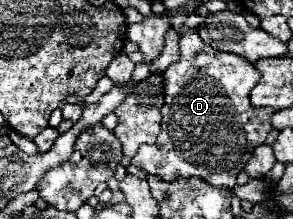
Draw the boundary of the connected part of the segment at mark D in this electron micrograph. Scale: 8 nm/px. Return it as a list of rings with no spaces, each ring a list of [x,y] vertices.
[[[187,30],[179,40],[179,60],[173,62],[163,72],[163,86],[165,86],[165,104],[161,108],[161,134],[153,146],[143,144],[139,152],[133,156],[135,166],[143,168],[145,172],[159,176],[161,180],[175,180],[175,178],[201,178],[217,188],[233,188],[237,174],[249,162],[253,150],[265,142],[267,134],[271,132],[271,108],[255,108],[249,102],[249,92],[259,82],[259,72],[247,60],[217,52],[207,46],[197,30]]]

